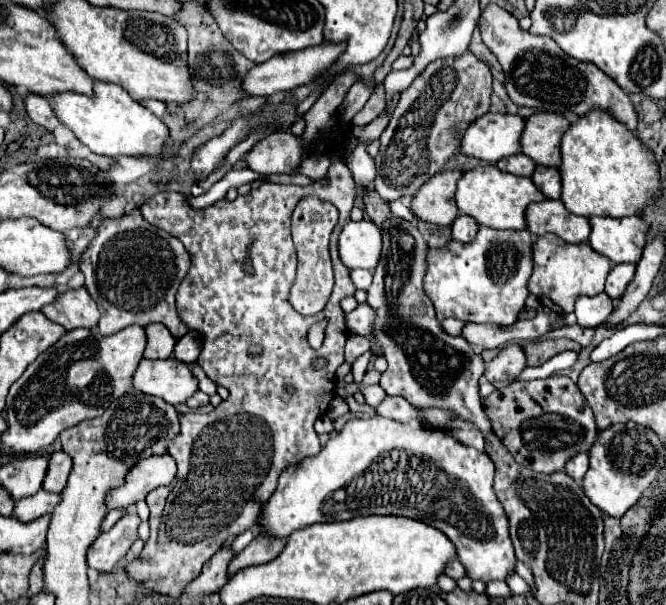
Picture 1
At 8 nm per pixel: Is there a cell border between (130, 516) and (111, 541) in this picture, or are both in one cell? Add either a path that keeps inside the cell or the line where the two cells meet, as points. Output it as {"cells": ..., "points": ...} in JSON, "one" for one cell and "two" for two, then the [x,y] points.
{"cells":"one","points":[[120,528]]}

